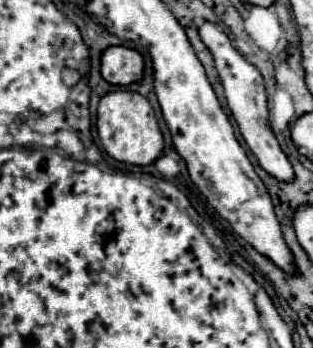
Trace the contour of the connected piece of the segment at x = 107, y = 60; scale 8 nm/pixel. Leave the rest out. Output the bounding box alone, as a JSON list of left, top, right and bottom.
[102,47,144,85]

